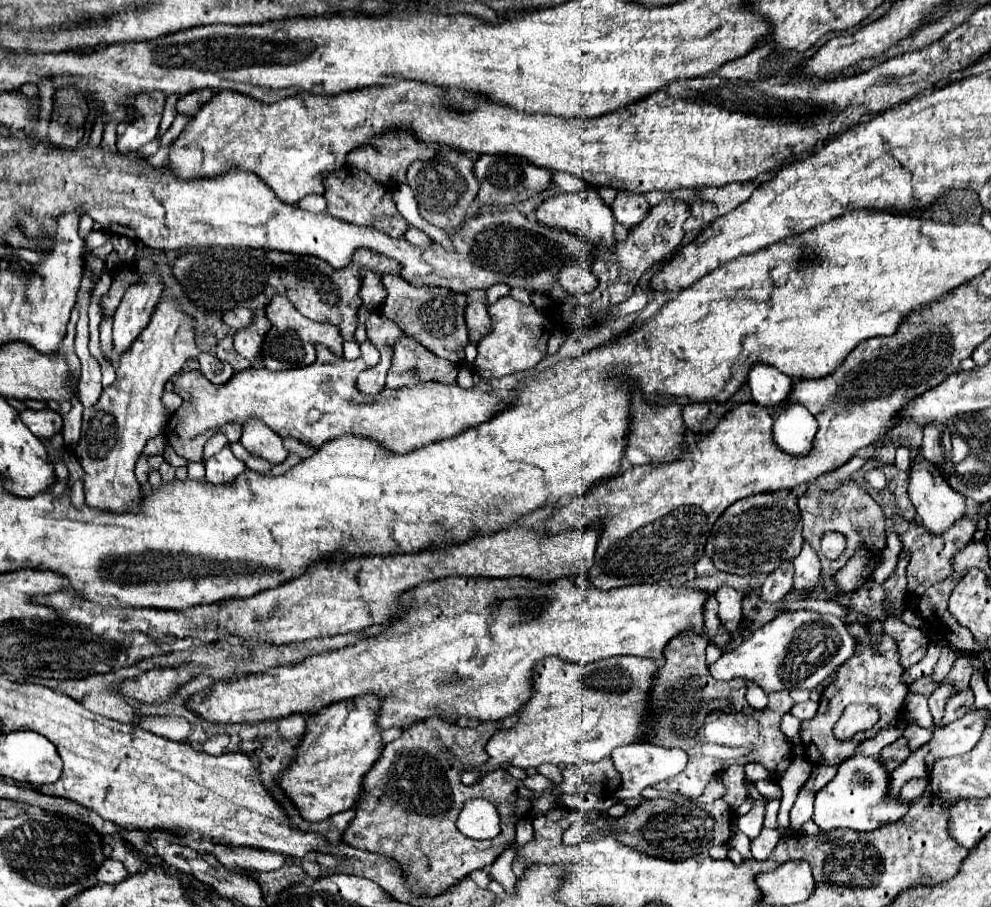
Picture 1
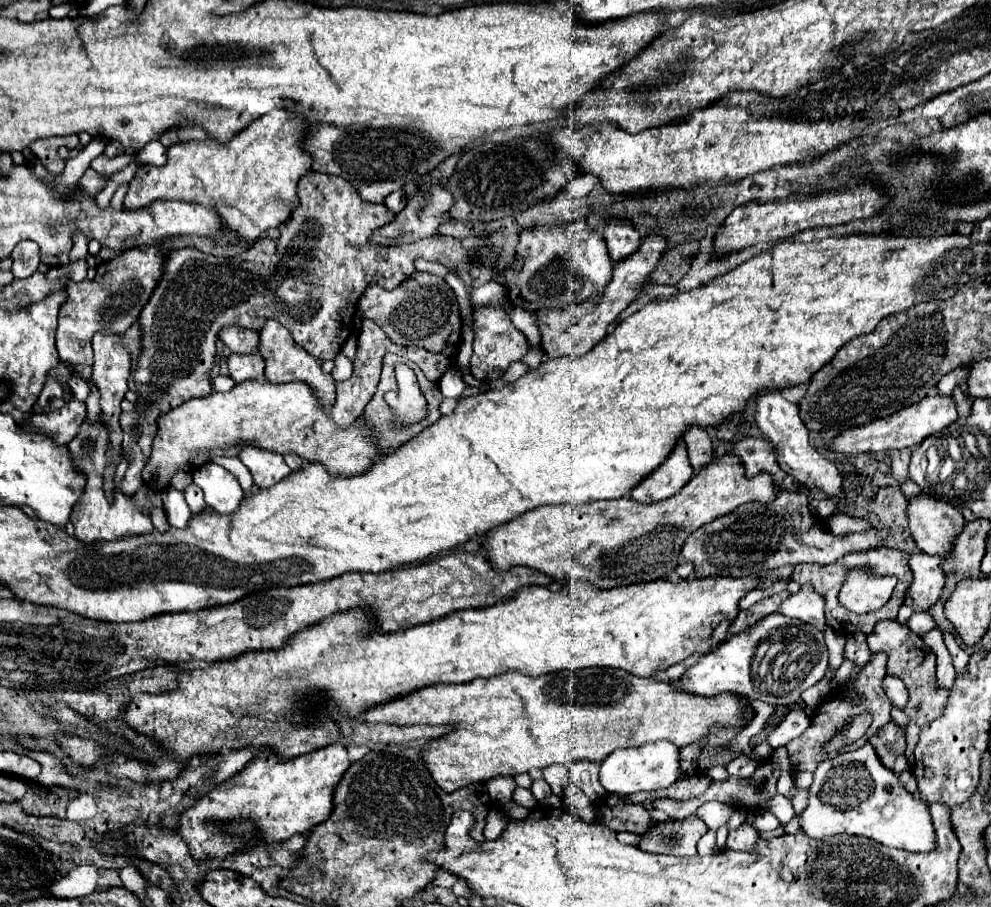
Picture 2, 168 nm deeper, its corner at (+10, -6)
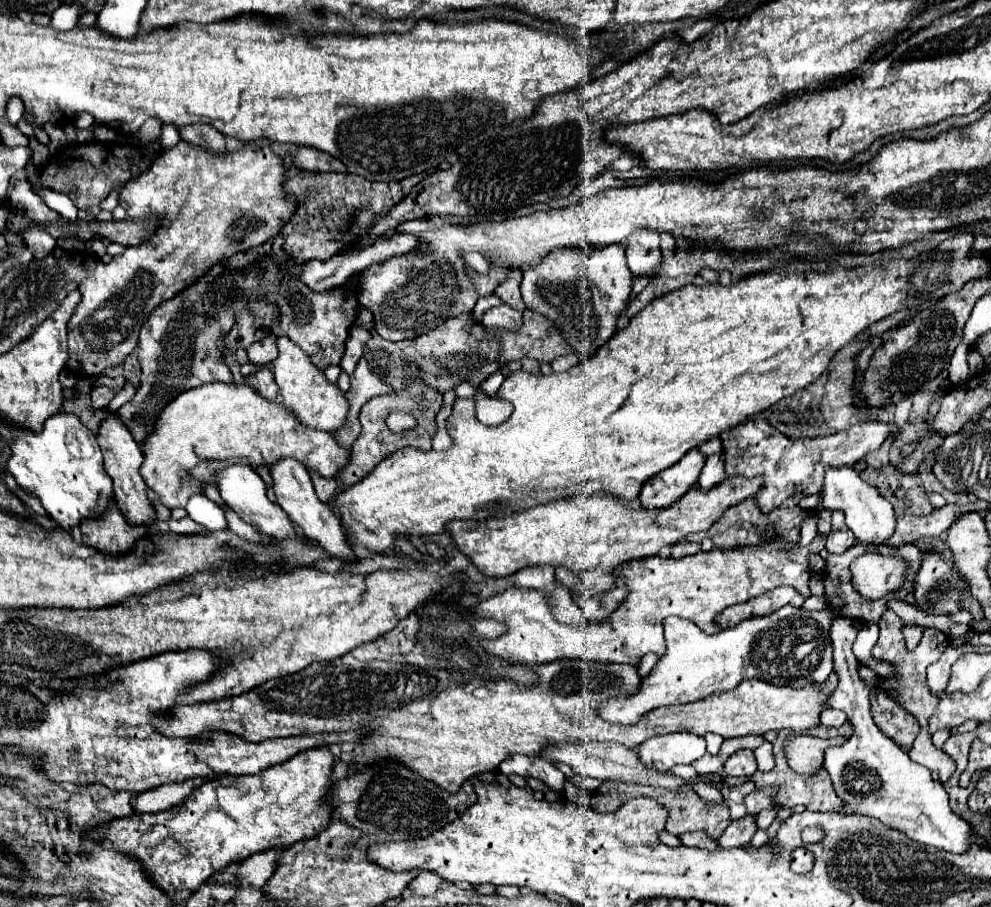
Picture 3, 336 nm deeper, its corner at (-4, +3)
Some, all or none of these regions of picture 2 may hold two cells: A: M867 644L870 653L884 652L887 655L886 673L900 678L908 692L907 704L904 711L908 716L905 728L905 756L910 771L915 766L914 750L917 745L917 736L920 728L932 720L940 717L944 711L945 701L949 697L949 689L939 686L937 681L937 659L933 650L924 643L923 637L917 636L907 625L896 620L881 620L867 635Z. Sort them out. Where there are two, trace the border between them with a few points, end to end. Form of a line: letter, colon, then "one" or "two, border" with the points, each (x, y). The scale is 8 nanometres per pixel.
A: one

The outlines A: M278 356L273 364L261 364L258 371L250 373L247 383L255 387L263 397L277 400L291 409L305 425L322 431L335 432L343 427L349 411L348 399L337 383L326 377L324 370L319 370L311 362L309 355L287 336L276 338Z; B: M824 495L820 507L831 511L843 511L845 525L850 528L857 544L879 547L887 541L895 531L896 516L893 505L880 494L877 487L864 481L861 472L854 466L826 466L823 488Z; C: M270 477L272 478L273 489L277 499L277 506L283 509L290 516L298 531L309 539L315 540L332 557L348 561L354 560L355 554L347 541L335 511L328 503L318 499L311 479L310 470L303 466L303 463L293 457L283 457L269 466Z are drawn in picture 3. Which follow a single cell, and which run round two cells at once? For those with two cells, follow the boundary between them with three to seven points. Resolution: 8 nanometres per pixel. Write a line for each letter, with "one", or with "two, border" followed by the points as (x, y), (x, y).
A: two, border (270, 365), (273, 379), (278, 388), (279, 400)
B: one
C: one

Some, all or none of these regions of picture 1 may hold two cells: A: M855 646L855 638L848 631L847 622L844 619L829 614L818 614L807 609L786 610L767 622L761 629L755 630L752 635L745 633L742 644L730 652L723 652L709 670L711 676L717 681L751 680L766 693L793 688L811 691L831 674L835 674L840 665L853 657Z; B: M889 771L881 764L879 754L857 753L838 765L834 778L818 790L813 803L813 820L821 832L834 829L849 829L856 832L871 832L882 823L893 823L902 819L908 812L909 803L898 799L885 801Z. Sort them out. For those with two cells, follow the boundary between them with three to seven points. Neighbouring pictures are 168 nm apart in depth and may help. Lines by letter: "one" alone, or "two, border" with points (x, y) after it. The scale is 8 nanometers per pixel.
A: one
B: one

